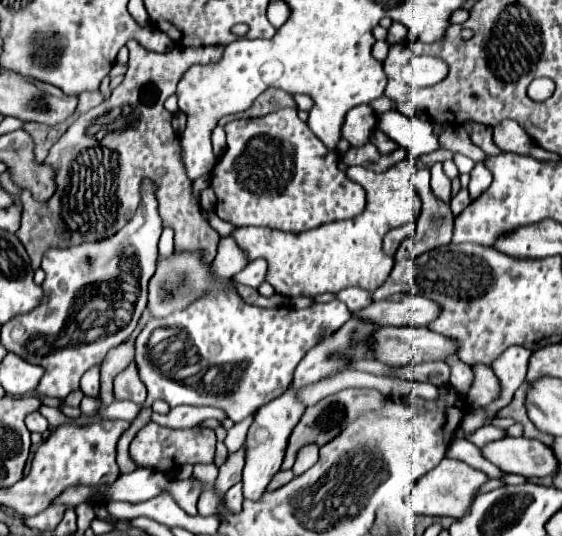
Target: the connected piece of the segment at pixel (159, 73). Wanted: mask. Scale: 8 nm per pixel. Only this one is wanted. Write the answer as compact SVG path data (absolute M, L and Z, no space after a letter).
M130 41L126 47L130 51L130 59L128 59L128 71L124 75L124 81L112 91L112 95L106 101L102 101L98 107L90 109L88 113L80 115L68 127L68 131L52 145L46 157L46 163L56 167L56 183L58 183L56 195L48 203L38 203L30 195L30 191L22 191L20 195L24 211L22 211L22 225L16 231L16 237L26 247L32 259L34 271L40 267L42 255L48 251L48 247L74 247L78 243L84 243L84 235L86 235L86 241L98 241L98 239L104 239L106 235L114 235L116 231L120 231L130 221L130 217L134 215L140 203L140 183L144 177L154 179L154 183L158 185L156 195L160 203L160 215L162 215L164 227L170 225L176 233L174 235L176 251L202 249L208 261L216 257L216 245L220 241L220 235L200 215L200 205L198 205L198 199L194 197L192 181L188 179L186 167L182 163L182 147L172 127L172 115L166 111L164 101L176 91L178 77L182 77L182 73L190 65L218 61L222 57L224 45L176 47L170 53L146 51L142 45L134 41Z

